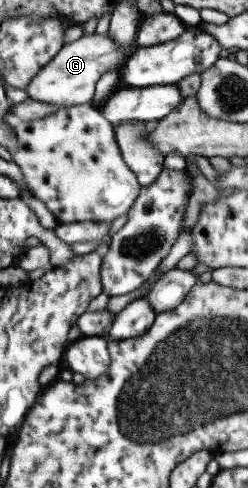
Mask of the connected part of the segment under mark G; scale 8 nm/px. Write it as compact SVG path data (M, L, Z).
M106 33L82 35L61 47L55 57L31 77L25 92L28 98L35 101L49 102L61 107L89 103L93 98L97 79L105 71L121 72L127 57L138 47L135 39L119 50L119 46Z

